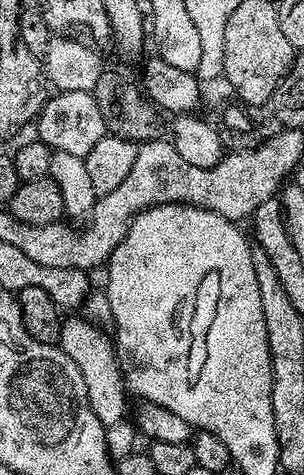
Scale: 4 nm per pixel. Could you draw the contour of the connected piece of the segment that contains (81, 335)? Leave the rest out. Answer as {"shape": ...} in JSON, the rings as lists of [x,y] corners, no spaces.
{"shape":[[[65,318],[60,324],[59,347],[78,365],[78,373],[82,373],[82,381],[86,381],[86,395],[90,407],[98,421],[102,421],[105,429],[116,423],[125,422],[128,411],[129,392],[124,385],[124,372],[120,370],[120,356],[116,353],[115,342],[108,339],[88,319]]]}

